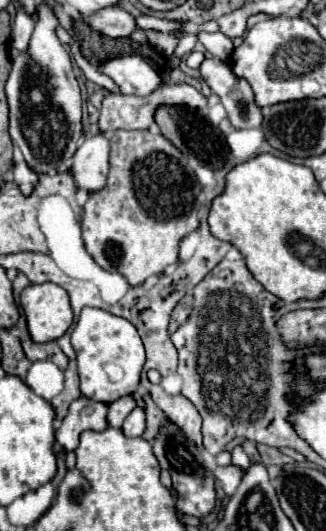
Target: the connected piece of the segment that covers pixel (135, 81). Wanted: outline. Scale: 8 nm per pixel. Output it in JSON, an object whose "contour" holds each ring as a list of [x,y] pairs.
{"contour":[[[138,54],[104,60],[96,66],[96,70],[110,76],[122,94],[148,96],[162,84],[160,74]]]}

